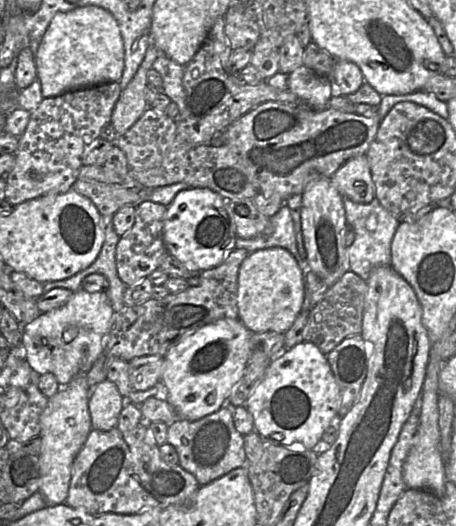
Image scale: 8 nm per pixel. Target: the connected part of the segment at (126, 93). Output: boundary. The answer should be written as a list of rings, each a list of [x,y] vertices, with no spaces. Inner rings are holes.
[[[150,43],[134,77],[121,91],[111,116],[111,124],[118,135],[123,135],[132,127],[148,107],[145,99],[147,71],[159,55],[160,51]]]

